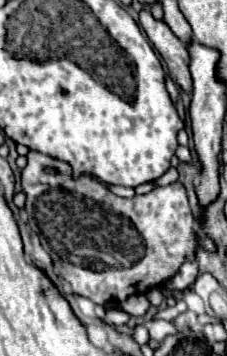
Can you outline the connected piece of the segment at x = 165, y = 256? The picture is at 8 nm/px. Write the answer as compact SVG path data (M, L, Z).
M30 152L28 164L22 170L22 188L26 192L28 224L40 236L54 266L62 272L62 278L72 284L76 294L86 296L96 304L106 304L110 300L122 302L132 294L144 294L158 284L166 284L178 272L182 260L194 250L194 216L180 182L152 188L144 196L120 198L86 174L74 180L72 168L66 162Z

